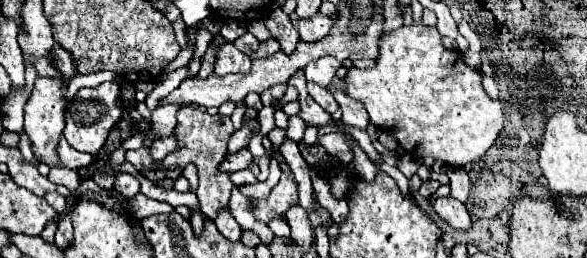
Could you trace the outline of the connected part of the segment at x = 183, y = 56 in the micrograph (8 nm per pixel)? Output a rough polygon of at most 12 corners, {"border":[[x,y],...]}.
{"border":[[186,35],[187,47],[180,51],[164,72],[186,66],[194,46]]}

